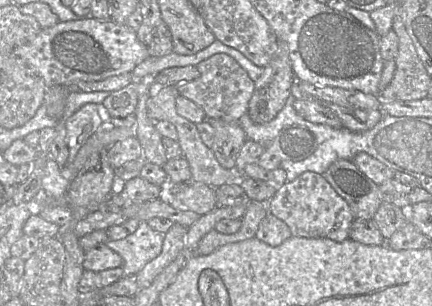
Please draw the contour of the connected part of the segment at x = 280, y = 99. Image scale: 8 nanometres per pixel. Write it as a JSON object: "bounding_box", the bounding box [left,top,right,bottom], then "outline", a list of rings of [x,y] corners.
{"bounding_box":[247,41,296,124],"outline":[[[279,41],[276,53],[255,81],[247,111],[250,119],[257,124],[273,120],[285,106],[296,82],[288,45]]]}

